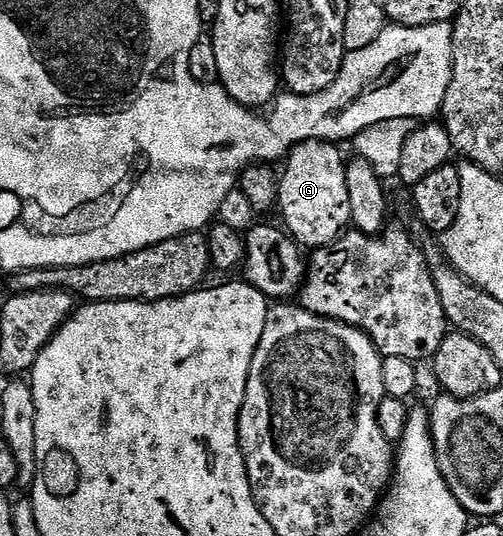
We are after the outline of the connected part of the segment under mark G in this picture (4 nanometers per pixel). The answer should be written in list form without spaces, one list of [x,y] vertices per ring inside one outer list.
[[[305,140],[297,144],[294,151],[287,155],[285,165],[281,170],[279,179],[278,213],[283,213],[282,225],[288,234],[299,243],[300,247],[322,248],[332,246],[341,235],[351,226],[351,213],[349,212],[349,188],[345,184],[347,162],[338,145],[334,142],[321,140]]]

